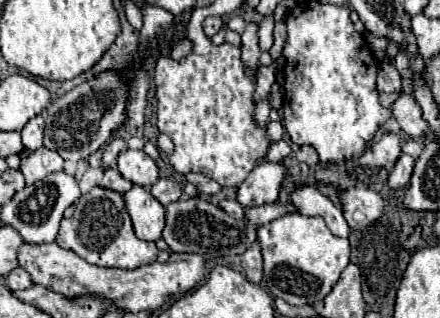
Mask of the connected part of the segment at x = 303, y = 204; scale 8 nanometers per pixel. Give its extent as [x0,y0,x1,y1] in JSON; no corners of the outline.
[291,186,351,238]

